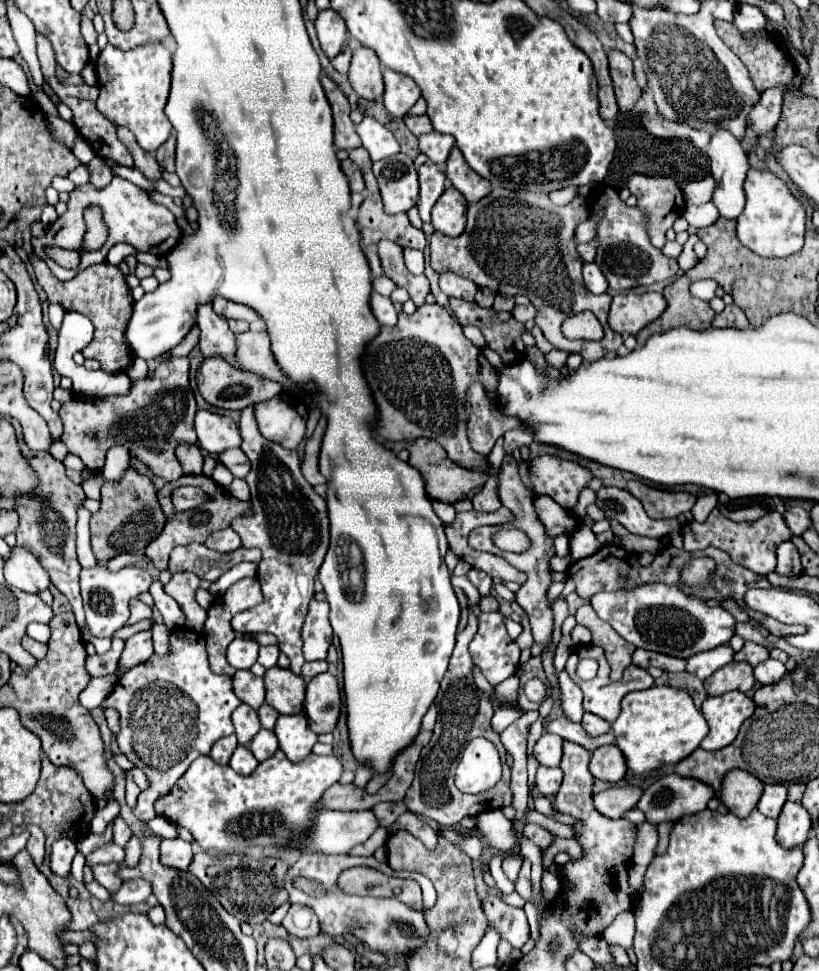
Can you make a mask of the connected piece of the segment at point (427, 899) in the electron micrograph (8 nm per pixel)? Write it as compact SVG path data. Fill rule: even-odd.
M412 873L410 877L412 877L412 879L416 879L420 885L424 885L424 907L426 907L426 909L434 907L434 901L436 901L436 891L434 891L432 881L430 881L428 877L420 875L420 873Z

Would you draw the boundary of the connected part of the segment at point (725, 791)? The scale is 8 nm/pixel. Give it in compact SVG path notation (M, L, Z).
M732 769L722 783L722 803L734 813L736 817L748 817L760 797L762 797L762 781L750 773L742 773L740 769Z

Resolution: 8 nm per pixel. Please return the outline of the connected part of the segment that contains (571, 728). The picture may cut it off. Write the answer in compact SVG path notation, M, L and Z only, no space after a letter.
M566 717L548 721L548 723L544 725L544 729L546 729L548 733L560 735L560 737L566 739L566 741L578 743L578 745L582 745L582 747L588 749L588 751L594 751L596 747L608 745L608 743L614 743L614 733L612 733L612 731L606 733L606 735L600 735L600 737L592 737L592 735L588 735L588 733L580 727L580 723L572 723L572 721L568 721Z

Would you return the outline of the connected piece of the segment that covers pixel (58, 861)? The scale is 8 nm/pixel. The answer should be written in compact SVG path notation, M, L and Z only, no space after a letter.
M64 837L58 843L54 843L52 853L50 853L50 869L52 869L52 873L68 875L74 855L76 855L76 843L74 841Z

